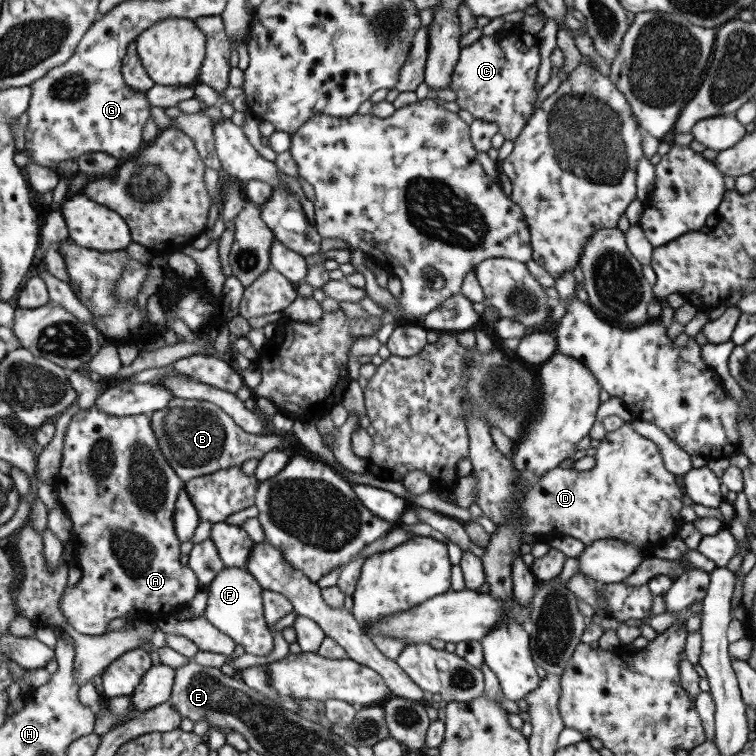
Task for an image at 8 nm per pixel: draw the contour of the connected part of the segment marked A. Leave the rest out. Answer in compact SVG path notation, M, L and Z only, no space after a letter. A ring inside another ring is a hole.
M95 406L76 411L65 428L60 467L51 484L56 489L59 506L71 521L75 544L72 563L82 576L60 596L62 615L75 632L86 636L105 635L109 620L131 610L147 611L153 618L172 615L178 608L186 606L202 588L195 573L179 562L180 542L171 517L184 481L161 455L151 429L150 414L115 417Z

